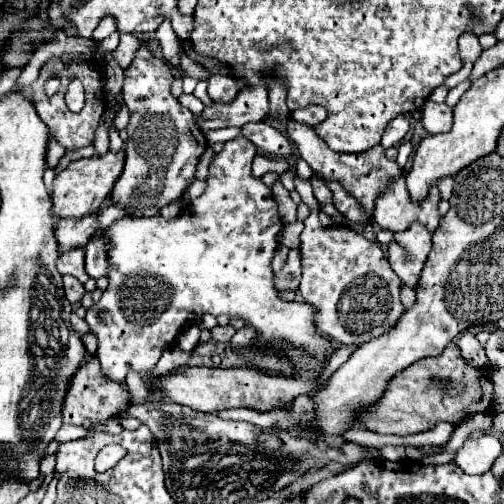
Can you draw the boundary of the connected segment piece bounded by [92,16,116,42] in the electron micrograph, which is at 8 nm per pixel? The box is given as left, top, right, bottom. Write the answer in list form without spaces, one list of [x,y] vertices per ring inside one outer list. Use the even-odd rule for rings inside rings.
[[[104,16],[102,20],[100,20],[100,24],[98,24],[98,28],[94,30],[94,34],[92,34],[92,40],[102,40],[102,38],[106,38],[106,36],[110,36],[112,32],[114,32],[116,28],[114,28],[114,20],[110,20],[108,16]]]

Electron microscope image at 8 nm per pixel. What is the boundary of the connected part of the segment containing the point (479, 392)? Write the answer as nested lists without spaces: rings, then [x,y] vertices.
[[[450,342],[450,346],[446,346],[446,350],[440,356],[422,358],[422,360],[414,362],[410,368],[402,370],[400,374],[396,374],[392,378],[386,394],[382,396],[382,400],[378,404],[374,404],[372,408],[364,410],[362,416],[360,416],[360,422],[372,432],[398,434],[398,436],[426,432],[426,430],[434,428],[438,422],[448,422],[452,426],[458,426],[468,416],[474,416],[474,414],[480,414],[480,412],[488,414],[488,406],[492,406],[492,402],[494,402],[494,390],[492,390],[492,380],[486,374],[488,372],[484,368],[470,366],[462,358],[460,348],[454,342]]]

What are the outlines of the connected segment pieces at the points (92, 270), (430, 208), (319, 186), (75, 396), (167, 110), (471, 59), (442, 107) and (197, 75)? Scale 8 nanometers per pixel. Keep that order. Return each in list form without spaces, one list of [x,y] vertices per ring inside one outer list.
[[[98,234],[90,238],[90,244],[84,248],[86,252],[86,272],[90,278],[108,276],[108,260],[106,260],[106,236]]]
[[[402,176],[398,182],[390,184],[384,194],[378,196],[374,222],[378,222],[380,228],[390,230],[394,234],[404,232],[414,222],[420,222],[426,228],[430,228],[430,232],[434,232],[440,222],[438,202],[440,202],[438,188],[432,188],[430,196],[424,202],[420,204],[410,202],[406,186],[404,186],[404,176]]]
[[[314,176],[310,182],[312,182],[312,186],[314,186],[314,196],[316,196],[316,200],[318,200],[320,204],[330,204],[330,202],[332,202],[332,192],[330,192],[330,188],[326,186],[326,182],[324,182],[320,176]]]
[[[88,354],[86,360],[82,362],[82,366],[78,368],[78,372],[70,380],[70,388],[68,388],[68,392],[64,396],[64,402],[62,402],[62,422],[80,426],[84,420],[90,420],[90,422],[108,420],[110,416],[114,416],[120,410],[124,410],[128,404],[130,404],[128,388],[120,386],[118,382],[108,380],[100,372],[100,364],[98,364],[96,354],[94,356]]]
[[[142,42],[134,62],[124,72],[124,106],[130,110],[130,122],[126,126],[126,162],[124,172],[116,180],[110,196],[114,196],[114,206],[124,208],[130,218],[150,218],[158,216],[160,210],[176,200],[180,200],[196,176],[198,158],[206,150],[204,132],[196,126],[194,114],[180,106],[178,98],[170,94],[170,84],[174,80],[168,64],[158,60],[150,52],[150,42]]]
[[[464,32],[458,38],[458,48],[459,54],[462,56],[462,70],[456,72],[456,74],[452,74],[452,76],[448,76],[444,80],[444,86],[448,86],[448,88],[454,88],[462,80],[466,80],[470,76],[470,72],[472,72],[472,66],[474,66],[476,58],[482,54],[482,48],[478,44],[478,36],[472,34],[472,32]]]
[[[426,100],[420,112],[420,122],[428,134],[448,132],[452,128],[452,108],[448,104],[436,104],[432,100]]]
[[[186,52],[183,53],[181,57],[181,67],[183,69],[183,78],[191,77],[198,81],[206,81],[209,78],[209,71],[198,63],[192,61],[192,59],[187,55]]]

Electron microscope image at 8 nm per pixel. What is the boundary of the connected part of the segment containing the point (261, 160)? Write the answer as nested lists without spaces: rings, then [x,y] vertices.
[[[260,154],[254,158],[254,176],[256,178],[260,178],[266,172],[282,174],[288,168],[290,168],[288,160],[272,160],[272,158],[266,158],[266,156],[260,156]]]

